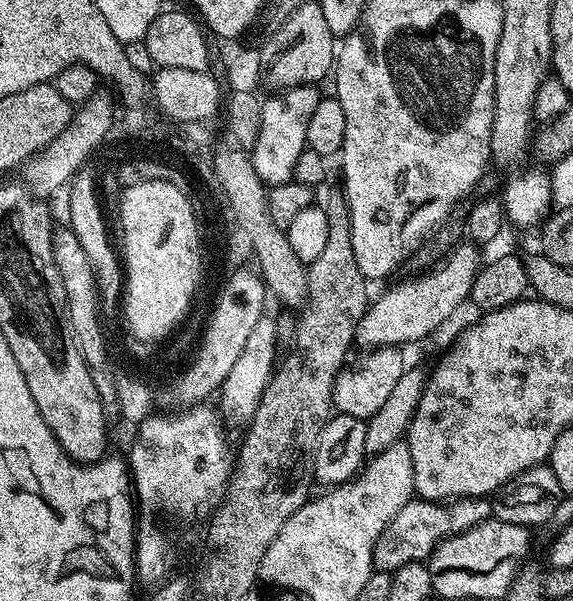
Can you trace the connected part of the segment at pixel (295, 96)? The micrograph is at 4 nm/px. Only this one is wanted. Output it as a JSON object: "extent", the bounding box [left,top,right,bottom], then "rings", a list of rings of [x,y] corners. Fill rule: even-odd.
{"extent":[251,85,322,188],"rings":[[[316,85],[291,86],[282,89],[274,98],[265,98],[262,101],[262,123],[259,127],[257,143],[251,149],[251,159],[255,172],[265,183],[272,188],[293,181],[295,160],[306,150],[307,123],[311,121],[311,112],[322,100],[322,91]]]}

